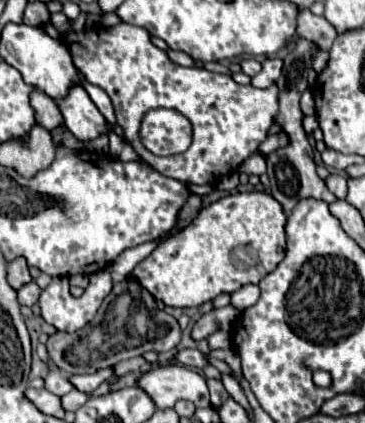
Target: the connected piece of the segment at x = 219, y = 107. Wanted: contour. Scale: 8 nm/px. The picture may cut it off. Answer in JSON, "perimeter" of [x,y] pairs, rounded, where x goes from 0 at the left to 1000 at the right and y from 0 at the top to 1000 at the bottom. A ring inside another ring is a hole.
{"perimeter":[[[123,54],[118,69],[140,87],[167,92],[189,116],[205,158],[222,173],[233,173],[233,187],[244,196],[277,206],[299,225],[299,234],[315,253],[321,291],[337,300],[337,324],[364,343],[364,352],[381,362],[381,371],[397,385],[419,390],[419,400],[430,400],[436,409],[452,409],[452,418],[474,418],[485,428],[534,433],[534,437],[589,437],[611,414],[644,404],[660,390],[660,381],[671,381],[688,366],[704,366],[710,343],[737,324],[737,300],[753,286],[764,255],[759,201],[742,201],[737,210],[704,210],[693,201],[655,201],[627,177],[578,173],[578,168],[545,163],[545,158],[496,158],[496,154],[474,149],[452,121],[430,116],[414,102],[414,83],[403,69],[386,69],[386,64],[353,59],[353,54],[326,54],[315,64],[282,64],[282,59],[233,64],[227,73],[189,69],[178,78],[167,78],[156,64],[145,64],[145,54]],[[441,253],[479,258],[523,286],[529,338],[507,362],[436,371],[436,366],[419,366],[386,338],[381,305],[386,305],[392,277],[414,258],[441,258]]]}

